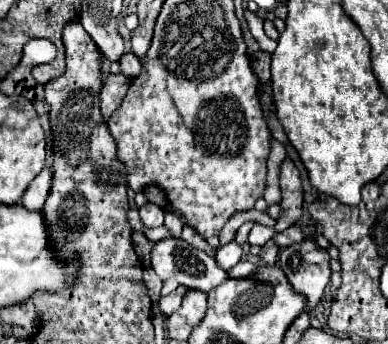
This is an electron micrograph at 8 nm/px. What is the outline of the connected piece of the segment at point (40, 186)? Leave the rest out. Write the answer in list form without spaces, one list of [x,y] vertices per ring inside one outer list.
[[[42,169],[40,175],[26,189],[26,195],[22,195],[20,203],[24,207],[30,207],[30,209],[42,209],[44,203],[46,203],[48,193],[50,193],[50,187],[52,187],[52,171]]]

